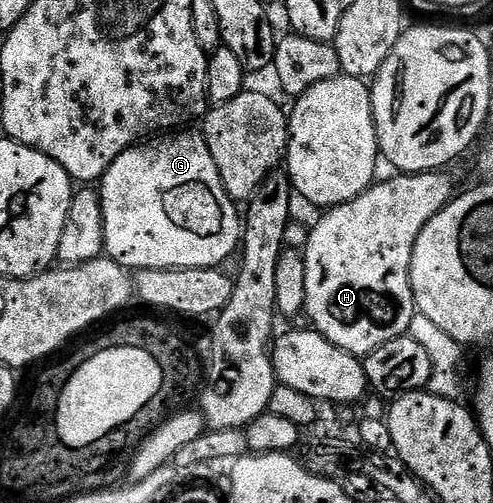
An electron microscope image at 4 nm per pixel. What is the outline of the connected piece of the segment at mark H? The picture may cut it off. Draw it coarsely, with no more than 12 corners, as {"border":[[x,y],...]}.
{"border":[[391,176],[308,232],[305,317],[356,359],[417,312],[413,247],[456,192]]}

